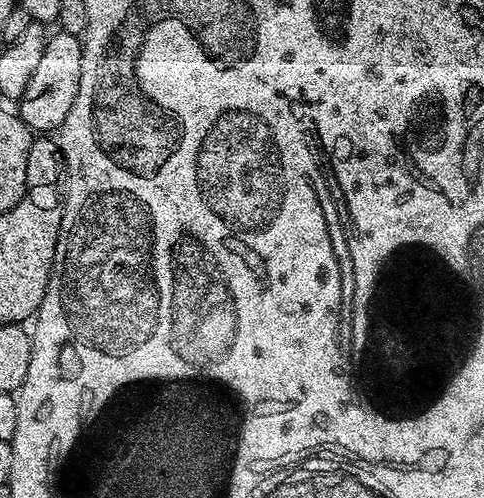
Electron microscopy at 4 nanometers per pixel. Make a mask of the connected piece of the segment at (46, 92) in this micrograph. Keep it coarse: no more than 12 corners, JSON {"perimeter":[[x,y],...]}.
{"perimeter":[[58,30],[19,100],[30,131],[56,132],[83,73],[78,36]]}

